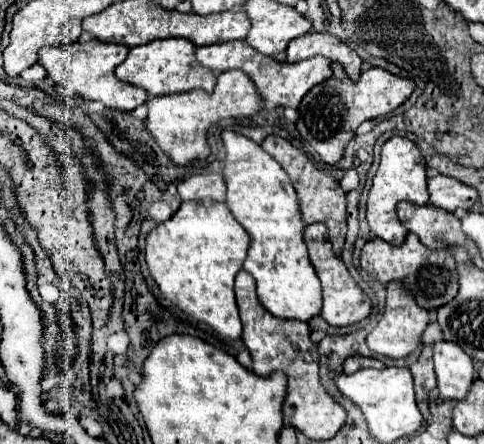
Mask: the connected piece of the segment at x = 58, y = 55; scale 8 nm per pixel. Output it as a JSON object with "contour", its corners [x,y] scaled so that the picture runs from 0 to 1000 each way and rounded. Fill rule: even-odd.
{"contour":[[[198,88],[178,97],[140,97],[128,106],[87,106],[79,119],[79,142],[95,155],[99,178],[116,191],[132,196],[145,214],[161,214],[169,223],[207,227],[215,241],[231,250],[273,250],[302,227],[302,205],[264,187],[252,187],[236,173],[240,146],[248,146],[264,124],[264,106],[256,101],[223,101]]]}

